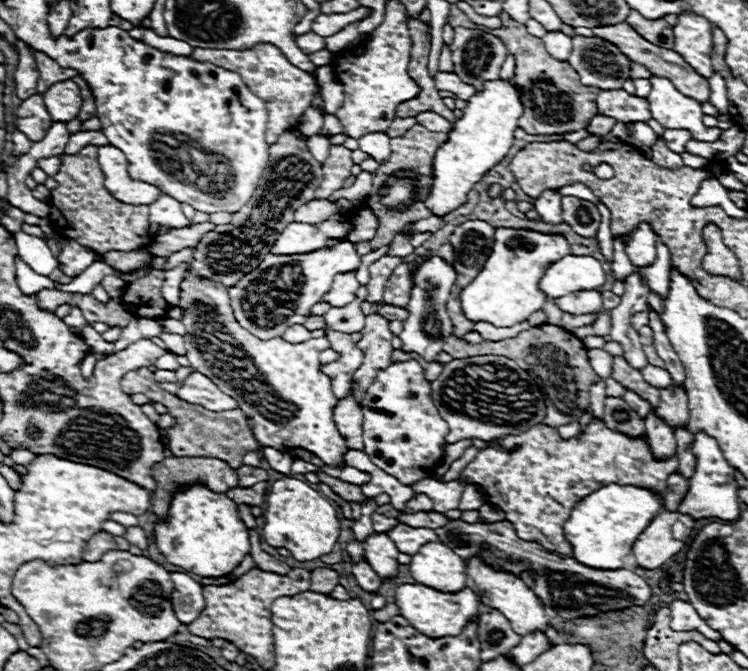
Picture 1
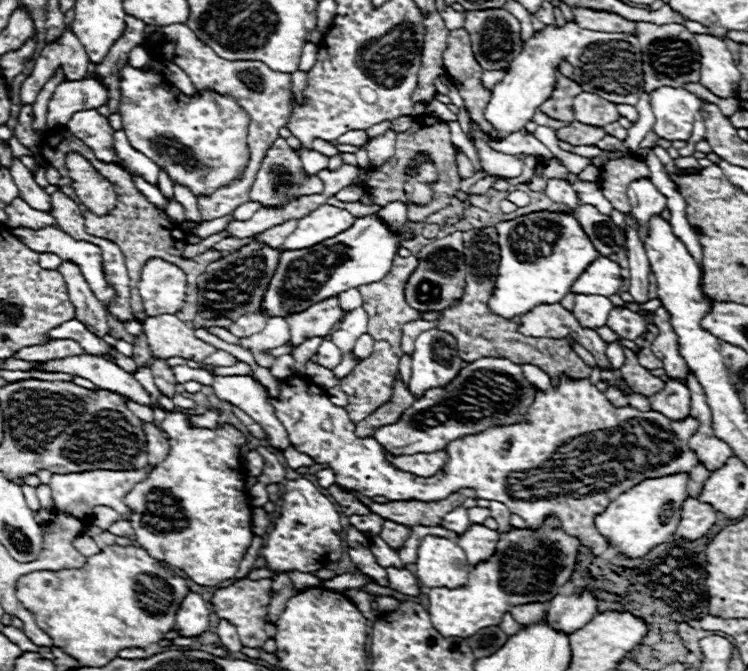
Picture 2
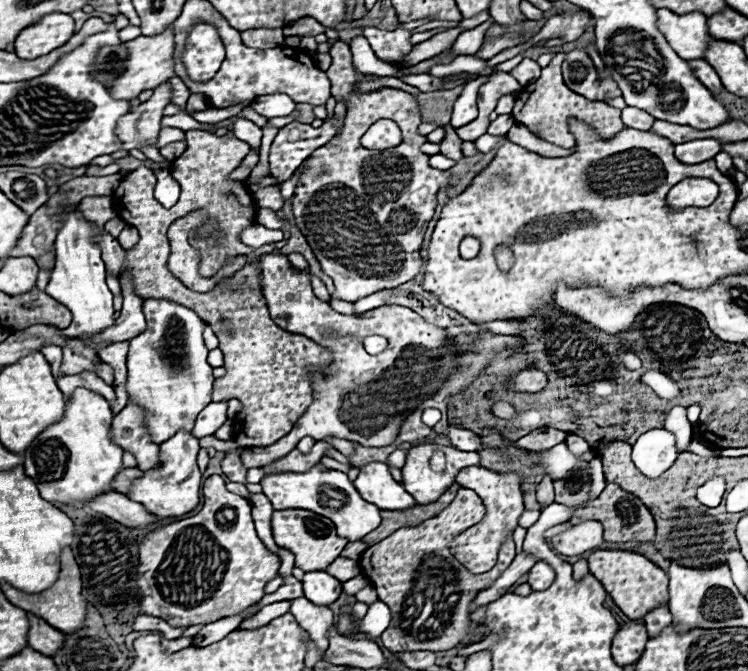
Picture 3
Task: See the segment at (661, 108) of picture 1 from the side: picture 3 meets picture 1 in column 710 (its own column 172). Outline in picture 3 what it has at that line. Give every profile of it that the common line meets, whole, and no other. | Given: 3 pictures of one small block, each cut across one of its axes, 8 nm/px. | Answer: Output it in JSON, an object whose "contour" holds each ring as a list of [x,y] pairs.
{"contour":[[[162,128],[162,138],[158,140],[158,148],[176,142],[176,140],[184,140],[184,132],[178,128]]]}

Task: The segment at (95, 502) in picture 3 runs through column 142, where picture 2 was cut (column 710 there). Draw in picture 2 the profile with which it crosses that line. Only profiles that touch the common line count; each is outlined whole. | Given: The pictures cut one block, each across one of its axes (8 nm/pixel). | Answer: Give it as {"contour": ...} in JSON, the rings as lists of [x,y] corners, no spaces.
{"contour":[[[686,498],[682,504],[680,526],[676,526],[674,538],[682,538],[688,542],[698,540],[712,528],[714,522],[716,522],[716,512],[712,510],[712,506],[706,506],[696,498]]]}

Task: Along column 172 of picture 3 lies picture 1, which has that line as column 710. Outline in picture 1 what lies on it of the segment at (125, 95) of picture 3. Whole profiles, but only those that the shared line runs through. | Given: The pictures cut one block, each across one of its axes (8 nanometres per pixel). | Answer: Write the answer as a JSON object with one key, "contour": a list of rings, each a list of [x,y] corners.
{"contour":[[[686,10],[678,14],[674,30],[674,52],[678,52],[686,62],[696,70],[696,74],[702,74],[704,78],[710,78],[712,62],[712,34],[710,34],[710,22],[704,16],[694,14],[692,10]]]}

